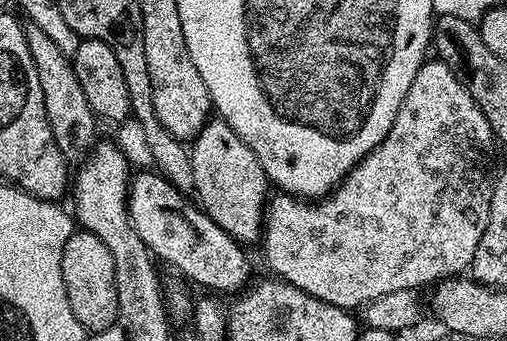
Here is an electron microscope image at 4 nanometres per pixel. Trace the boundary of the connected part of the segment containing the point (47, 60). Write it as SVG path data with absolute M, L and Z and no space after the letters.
M25 23L24 33L26 44L30 46L30 58L34 58L34 70L38 70L38 83L42 86L42 102L46 106L46 118L50 122L54 140L58 142L58 148L62 150L64 159L69 165L79 165L97 143L98 117L93 112L82 85L78 83L78 74L74 74L69 53L58 50L58 46L51 41L49 35L40 30L36 24Z

